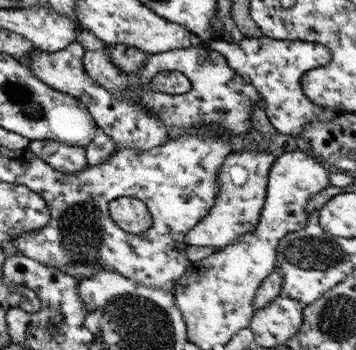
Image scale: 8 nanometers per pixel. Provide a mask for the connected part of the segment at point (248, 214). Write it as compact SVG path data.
M246 149L244 151L235 151L225 158L224 165L217 172L217 181L220 183L220 193L217 193L216 205L213 205L209 210L208 217L205 217L193 229L185 234L185 240L188 245L207 245L211 247L225 247L231 246L237 242L241 235L249 233L249 231L256 230L260 223L260 213L264 206L267 187L268 176L273 163L277 157L267 150L255 151L255 149Z

